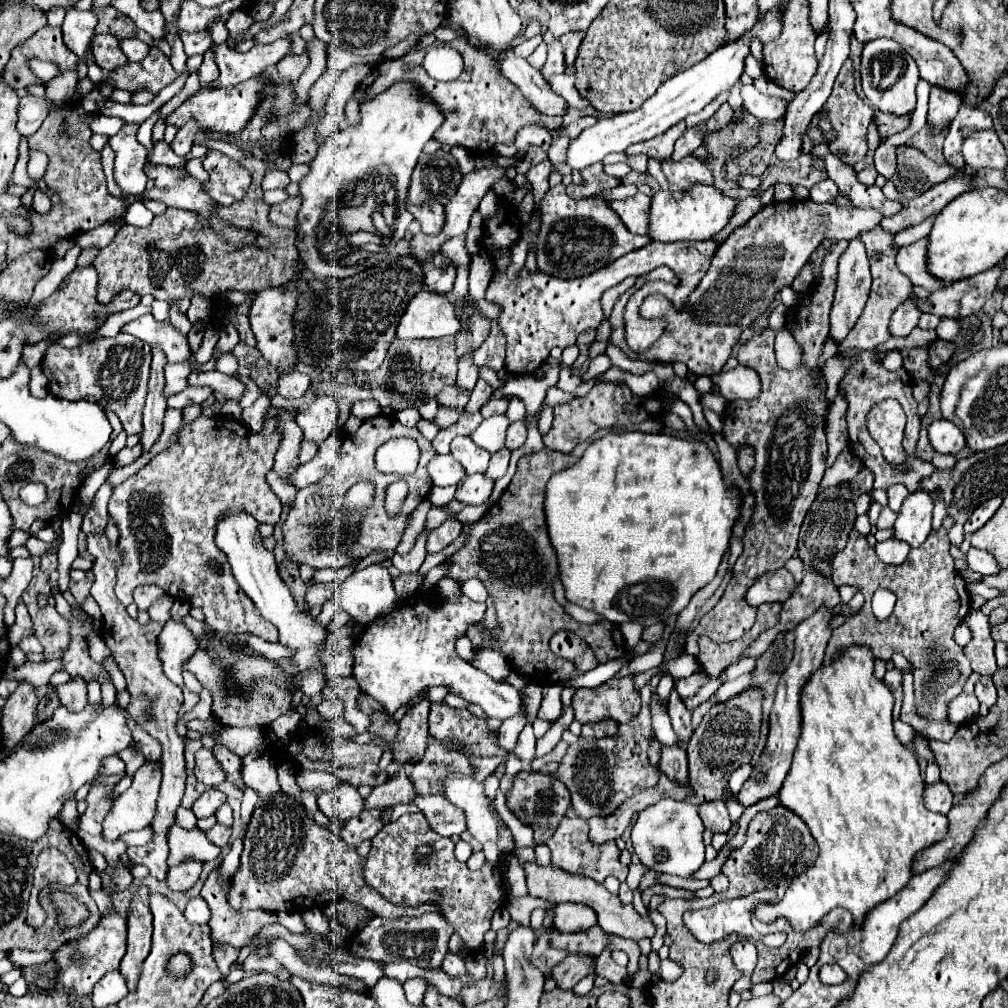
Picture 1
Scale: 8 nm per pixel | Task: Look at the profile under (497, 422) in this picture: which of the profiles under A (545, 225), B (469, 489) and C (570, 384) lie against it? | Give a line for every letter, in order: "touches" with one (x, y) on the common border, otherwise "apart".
A: apart
B: apart
C: apart

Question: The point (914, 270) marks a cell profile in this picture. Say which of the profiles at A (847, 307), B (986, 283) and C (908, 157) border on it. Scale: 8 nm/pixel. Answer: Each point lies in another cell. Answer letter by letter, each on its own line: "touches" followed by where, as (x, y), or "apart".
A: apart
B: touches (939, 288)
C: apart

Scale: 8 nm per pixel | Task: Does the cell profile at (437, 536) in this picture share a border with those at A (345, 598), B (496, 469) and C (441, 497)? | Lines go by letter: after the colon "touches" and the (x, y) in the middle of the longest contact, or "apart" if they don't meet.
A: apart
B: apart
C: apart

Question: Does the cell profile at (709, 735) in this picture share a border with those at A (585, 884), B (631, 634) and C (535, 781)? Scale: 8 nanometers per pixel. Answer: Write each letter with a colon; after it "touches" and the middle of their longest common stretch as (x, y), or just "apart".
A: apart
B: apart
C: apart

